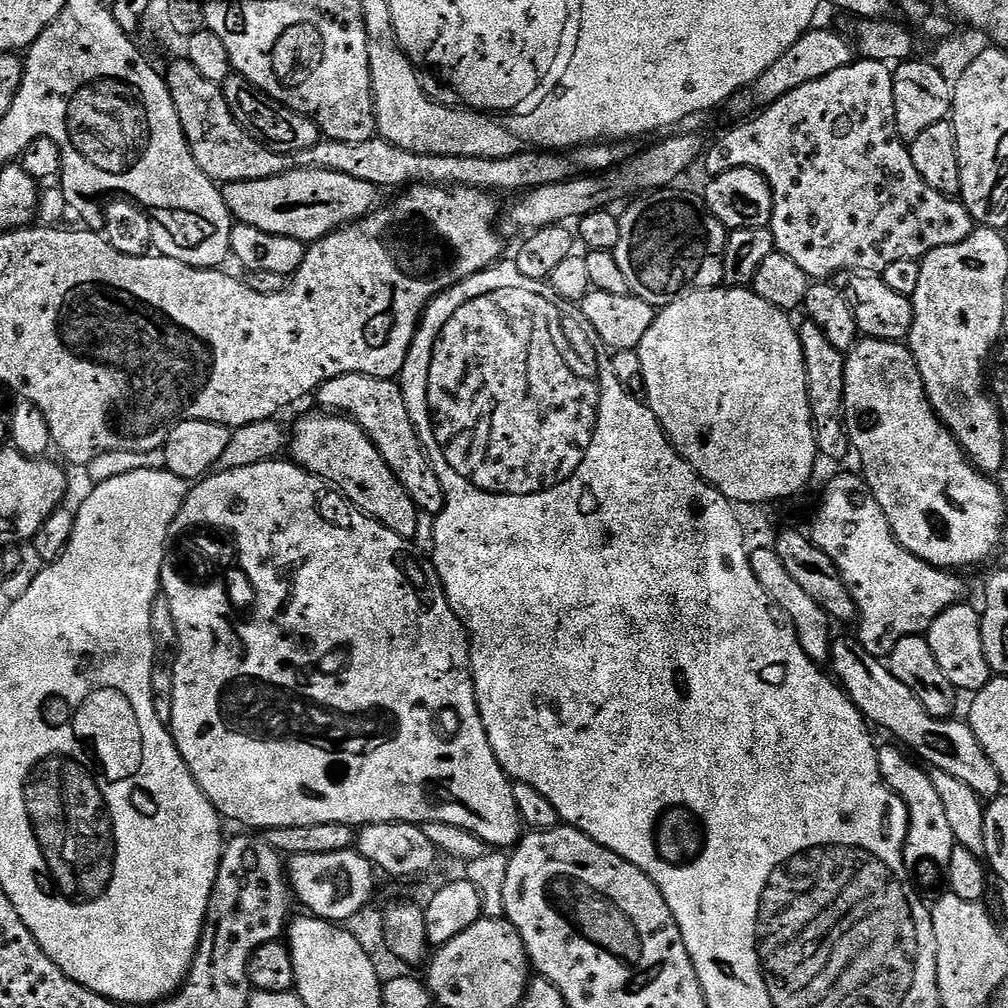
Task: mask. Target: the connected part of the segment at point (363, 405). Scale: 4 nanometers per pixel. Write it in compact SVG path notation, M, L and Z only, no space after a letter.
M346 374L321 384L315 393L321 409L332 414L347 414L356 421L357 426L374 442L374 446L382 454L386 466L398 478L398 482L410 494L417 509L421 513L429 512L432 518L440 515L444 509L444 491L442 482L428 460L428 454L420 443L414 422L410 418L410 410L406 406L404 391L395 379L380 380L377 376L362 374Z

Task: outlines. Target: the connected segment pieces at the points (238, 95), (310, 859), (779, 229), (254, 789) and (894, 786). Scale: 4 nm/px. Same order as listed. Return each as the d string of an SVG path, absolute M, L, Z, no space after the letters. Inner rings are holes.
M233 74L222 87L226 102L230 106L230 114L234 114L238 126L242 126L242 130L246 130L256 140L261 140L267 148L285 154L295 154L310 150L320 143L322 133L317 128L316 121L270 98L265 92L255 88L245 76Z
M352 848L338 850L334 854L302 854L287 861L286 875L293 897L301 909L320 920L348 922L372 900L376 892L377 869L362 854Z
M857 59L850 66L842 70L834 70L834 74L826 74L826 78L818 78L818 82L806 82L806 86L798 86L798 90L790 90L778 102L774 102L769 108L763 109L760 116L753 115L745 119L737 128L732 128L712 149L705 151L702 156L702 165L708 171L709 177L726 174L726 170L738 170L749 168L760 172L766 178L766 182L772 191L774 198L774 214L770 225L774 234L776 251L786 254L802 270L806 270L809 278L816 282L828 282L839 272L847 274L882 274L886 266L903 260L923 260L926 254L942 246L954 246L958 242L968 239L974 231L974 221L963 203L951 196L944 196L938 190L934 190L918 174L918 170L912 161L912 153L909 145L900 139L896 129L896 111L894 110L894 82L892 81L893 69L886 64L880 64L876 60Z
M277 458L275 460L267 460L266 462L258 462L254 466L242 466L234 470L213 471L211 474L203 477L195 485L196 488L187 493L184 497L184 505L178 509L174 522L168 531L169 542L164 548L164 561L162 562L162 570L160 571L160 586L162 594L168 599L170 610L174 614L174 622L176 623L176 639L178 641L178 651L175 653L176 660L172 664L172 681L174 682L174 706L172 707L172 723L170 731L172 739L176 741L178 750L182 754L182 758L186 762L186 766L192 772L192 777L198 782L198 786L206 794L206 798L220 813L225 821L237 820L240 824L245 824L245 829L260 830L256 828L264 828L263 830L271 830L273 828L301 828L302 826L314 826L322 822L338 822L339 824L350 824L353 826L363 826L365 824L381 824L382 822L394 822L395 824L449 824L450 826L458 826L464 828L468 832L474 833L476 839L483 840L485 844L493 849L505 848L511 849L520 843L522 839L522 821L518 814L518 806L514 802L514 794L512 793L513 781L502 770L502 766L498 762L498 758L494 758L494 750L490 746L490 742L486 738L486 730L482 726L482 718L480 711L476 705L476 691L474 690L474 682L472 681L472 659L468 653L468 631L464 629L464 624L456 615L450 606L450 602L444 593L442 582L438 578L436 568L433 566L431 559L419 556L411 547L409 541L402 539L398 534L394 534L394 530L390 530L386 526L382 526L377 520L364 515L359 510L352 510L352 513L344 520L344 525L331 524L326 517L320 513L320 499L324 496L325 481L318 476L313 476L311 472L304 471L299 464L289 462L287 459ZM192 532L213 532L214 535L229 536L232 544L236 547L236 552L228 552L224 556L224 564L204 564L204 544L200 540L196 540L196 536Z
M892 744L879 749L878 766L884 783L908 808L908 837L904 843L904 865L908 878L920 890L932 888L935 884L943 885L950 866L950 856L958 847L946 818L946 806L942 806L942 798L938 798L938 790L934 790L931 775L903 747Z

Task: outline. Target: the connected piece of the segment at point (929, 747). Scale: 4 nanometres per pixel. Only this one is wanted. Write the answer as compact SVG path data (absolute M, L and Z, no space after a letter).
M837 635L833 639L831 664L831 673L869 725L877 729L885 728L890 735L897 736L892 738L899 741L905 749L915 753L929 769L937 768L958 778L958 782L966 782L966 786L970 786L970 790L974 790L981 801L991 802L1001 795L1002 785L998 770L994 770L994 762L986 758L986 750L982 750L974 730L968 727L963 719L939 720L931 716L926 706L918 702L910 686L902 686L902 682L894 678L887 663L871 656L855 635Z

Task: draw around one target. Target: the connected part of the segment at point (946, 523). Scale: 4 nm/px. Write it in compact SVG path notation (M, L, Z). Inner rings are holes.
M864 338L857 342L852 351L846 356L846 390L844 391L844 419L848 429L848 439L852 442L852 447L858 453L860 451L860 464L865 482L870 486L874 498L878 498L878 506L886 514L890 522L892 532L898 538L898 542L910 554L922 558L928 564L933 564L936 568L945 570L960 570L963 564L980 564L983 560L988 560L996 552L996 547L1000 544L1000 539L1004 536L1004 496L1000 493L1000 488L995 484L991 475L985 474L966 458L966 453L960 447L960 443L955 440L952 433L948 431L948 425L936 415L936 409L932 407L927 392L924 390L924 382L920 377L920 371L916 365L916 360L912 357L912 351L903 343L890 340L874 340Z

